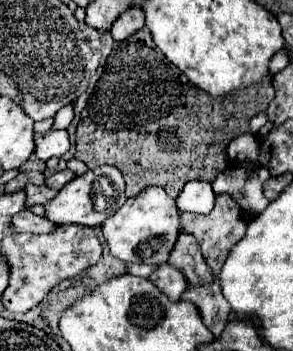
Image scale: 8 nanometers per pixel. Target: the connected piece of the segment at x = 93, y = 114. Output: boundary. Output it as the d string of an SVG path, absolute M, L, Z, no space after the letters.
M142 28L124 42L116 42L94 92L90 94L76 132L76 158L86 162L88 168L112 164L122 170L126 180L126 196L136 196L146 186L162 186L172 198L178 198L180 190L190 180L212 182L228 166L228 144L250 132L250 118L266 112L274 100L272 84L256 84L248 92L236 92L236 96L212 98L204 90L188 82L188 78L162 54L154 44L148 28Z

